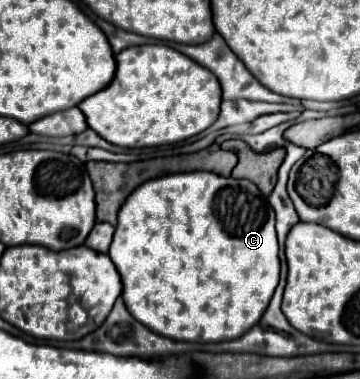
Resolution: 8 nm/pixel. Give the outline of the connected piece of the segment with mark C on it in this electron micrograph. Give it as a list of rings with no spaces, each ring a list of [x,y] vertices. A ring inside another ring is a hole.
[[[209,171],[169,174],[151,179],[143,183],[141,187],[137,187],[119,209],[119,223],[113,235],[113,243],[109,247],[109,257],[121,275],[123,301],[129,307],[129,313],[137,321],[145,323],[145,327],[149,327],[151,331],[169,339],[177,339],[177,341],[211,343],[211,341],[231,341],[231,339],[241,337],[245,331],[249,331],[249,327],[253,327],[261,319],[279,283],[279,247],[277,247],[277,235],[275,235],[275,219],[273,219],[273,209],[269,207],[267,199],[257,189],[257,185],[247,179],[221,177]]]

